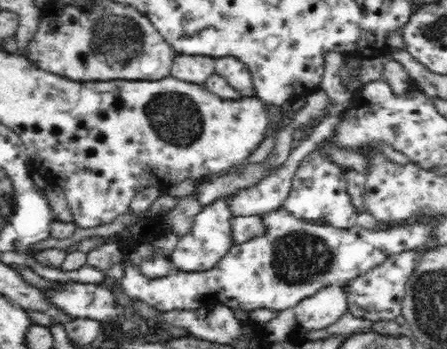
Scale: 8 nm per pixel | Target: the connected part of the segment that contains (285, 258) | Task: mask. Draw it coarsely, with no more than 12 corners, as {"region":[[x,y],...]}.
{"region":[[266,212],[266,234],[206,272],[120,286],[163,313],[221,304],[280,312],[346,290],[425,224],[336,228]]}

